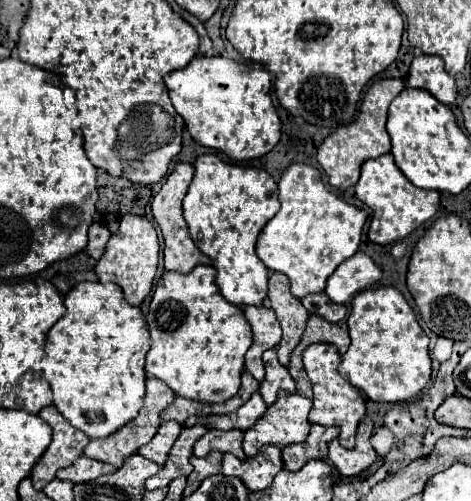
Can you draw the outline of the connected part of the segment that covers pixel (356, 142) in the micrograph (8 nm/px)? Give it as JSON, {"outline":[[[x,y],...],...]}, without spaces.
{"outline":[[[401,79],[375,81],[365,93],[359,115],[355,117],[355,121],[339,127],[335,133],[331,133],[321,143],[319,153],[317,153],[317,161],[325,169],[331,187],[341,189],[341,191],[353,187],[359,179],[359,169],[367,159],[375,159],[375,157],[381,157],[391,151],[391,141],[389,141],[386,131],[387,107],[403,89],[405,89],[405,81],[401,81]]]}

